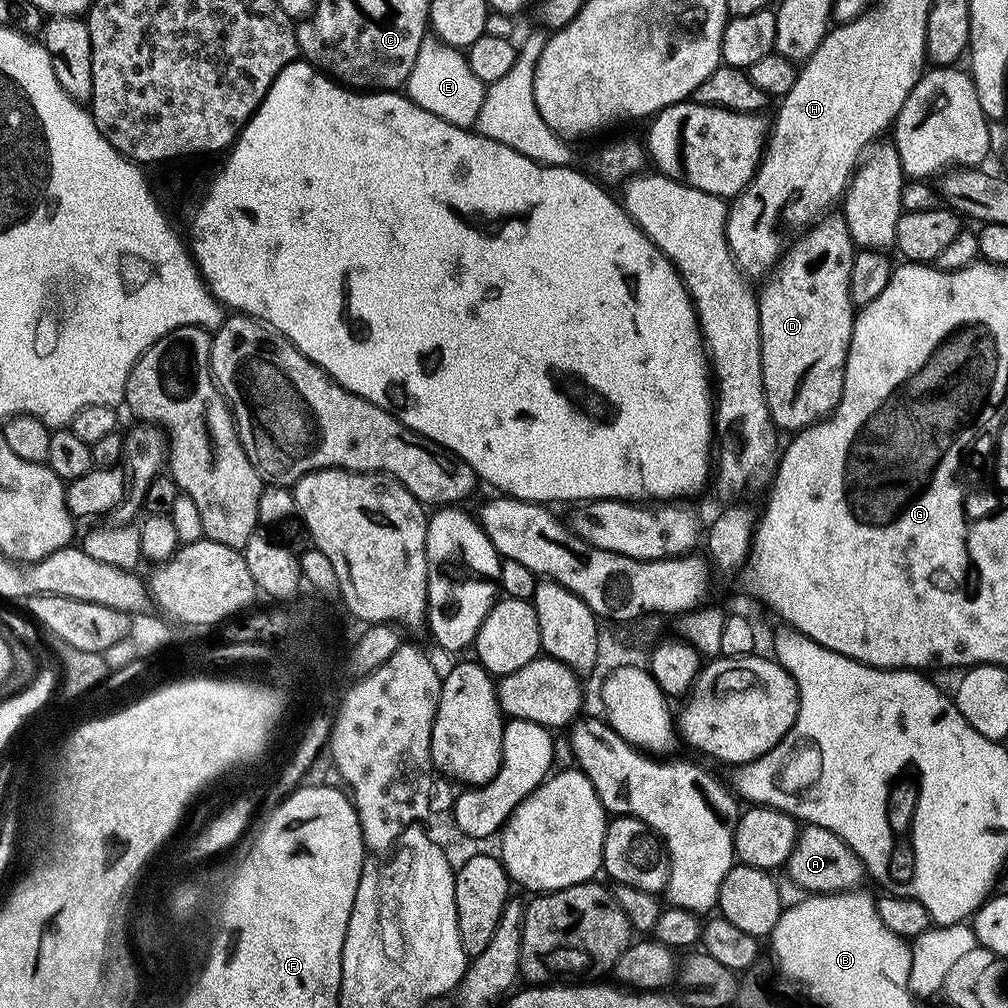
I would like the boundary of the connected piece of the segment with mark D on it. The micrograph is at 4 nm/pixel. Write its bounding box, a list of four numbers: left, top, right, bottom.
[759,214,857,434]

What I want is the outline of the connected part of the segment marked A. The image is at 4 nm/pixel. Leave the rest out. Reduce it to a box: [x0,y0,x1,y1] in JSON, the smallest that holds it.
[786,824,866,894]

